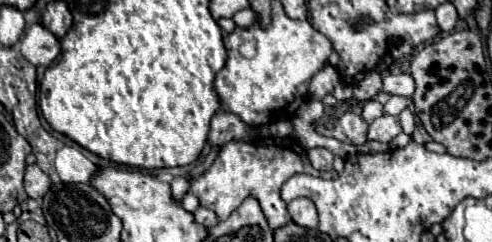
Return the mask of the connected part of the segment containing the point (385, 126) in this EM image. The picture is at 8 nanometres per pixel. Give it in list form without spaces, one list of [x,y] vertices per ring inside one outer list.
[[[385,114],[377,120],[373,120],[369,124],[369,134],[367,134],[367,140],[379,140],[379,142],[389,142],[393,140],[397,134],[401,134],[403,128],[401,128],[401,122],[397,116],[391,116],[391,114]]]

